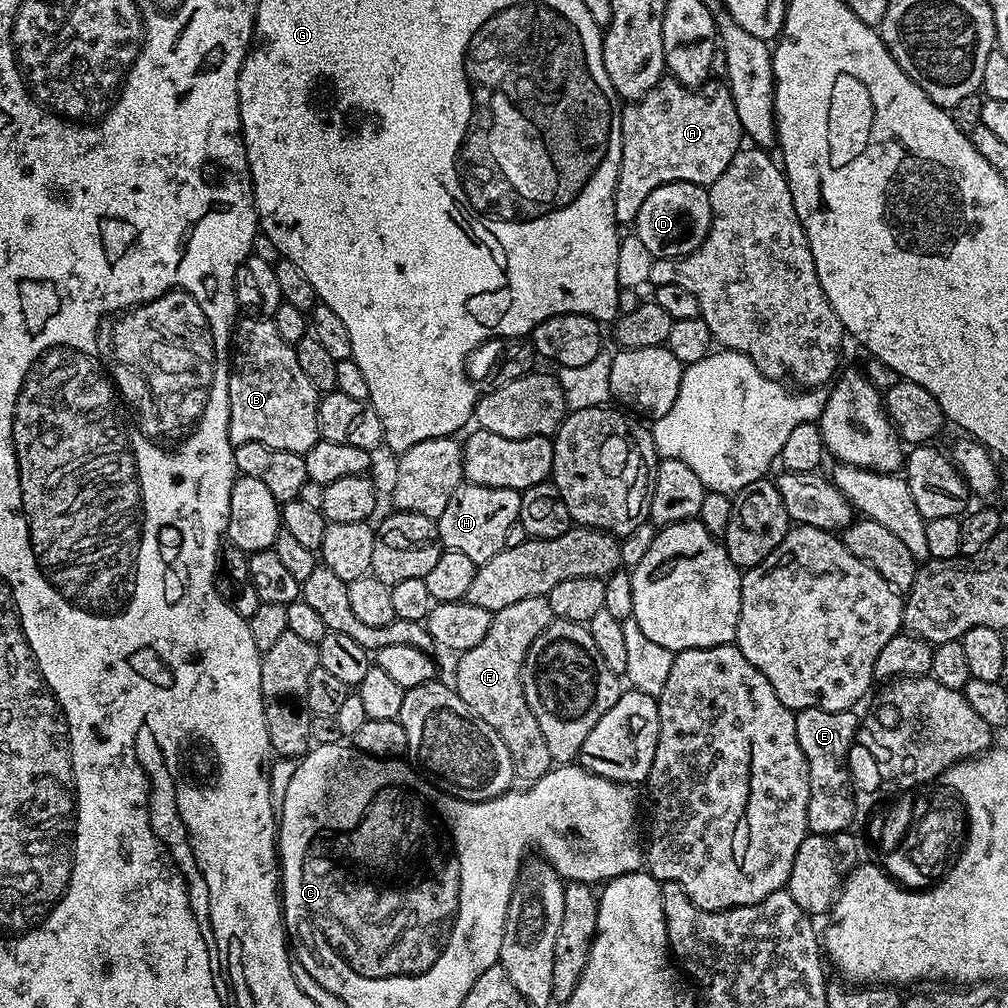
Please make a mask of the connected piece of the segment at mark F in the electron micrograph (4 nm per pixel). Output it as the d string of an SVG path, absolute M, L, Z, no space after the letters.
M547 596L522 598L522 602L514 602L514 606L493 612L486 638L482 638L478 646L459 653L457 659L460 661L456 664L456 693L479 720L498 730L498 738L502 738L506 750L510 750L512 775L517 781L524 780L520 782L542 778L554 767L538 718L534 718L526 702L523 678L524 659L534 638L552 625L553 619Z

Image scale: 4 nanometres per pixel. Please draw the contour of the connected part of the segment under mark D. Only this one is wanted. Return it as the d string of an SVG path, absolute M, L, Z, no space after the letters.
M679 180L658 186L658 190L650 190L646 202L642 202L642 210L638 210L636 215L634 235L642 238L652 257L679 260L682 256L698 251L702 242L706 242L711 225L712 211L708 188Z

